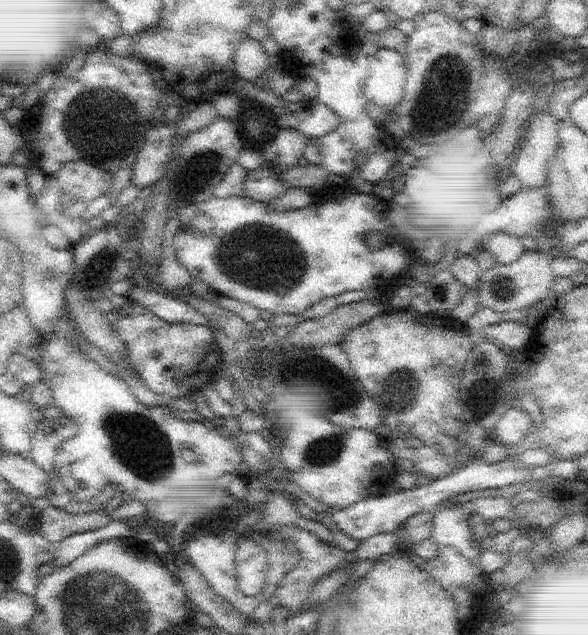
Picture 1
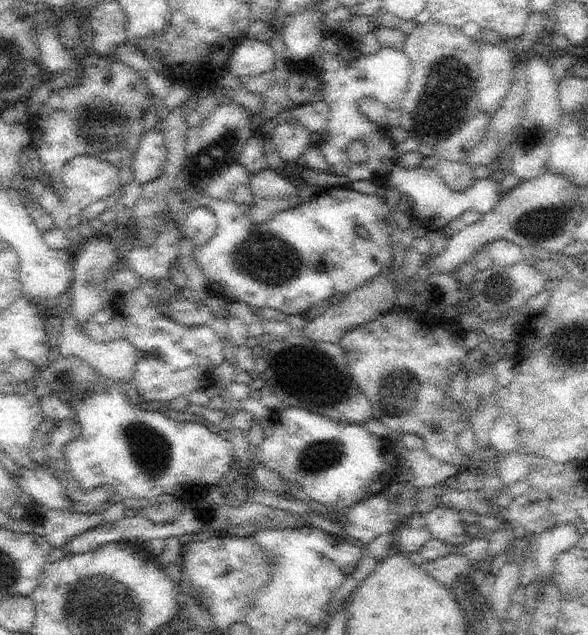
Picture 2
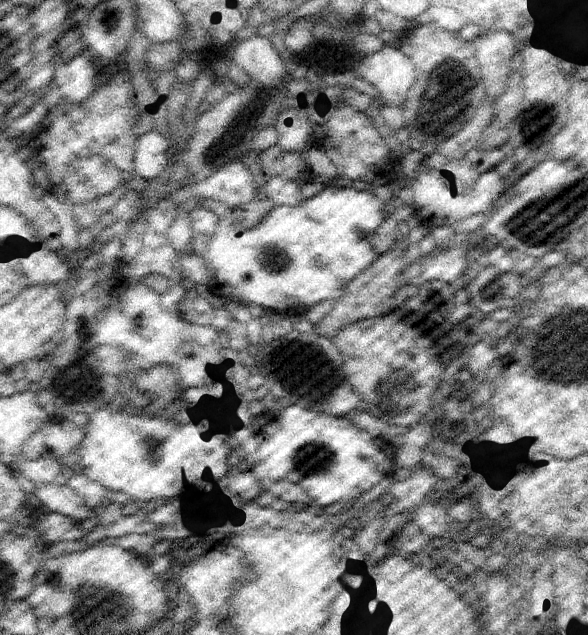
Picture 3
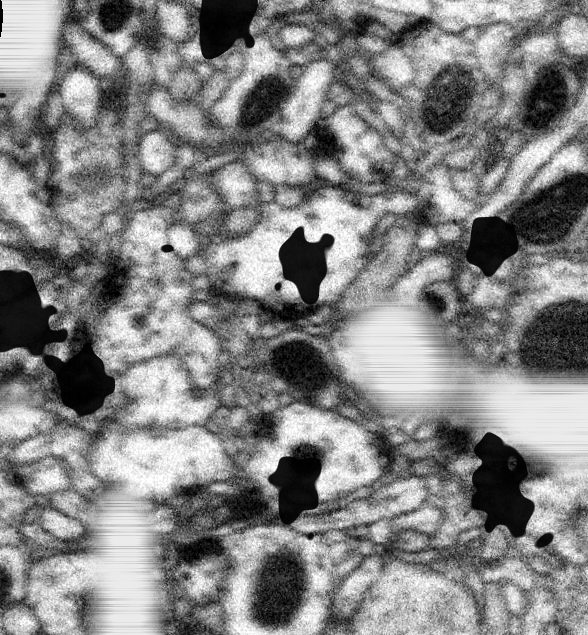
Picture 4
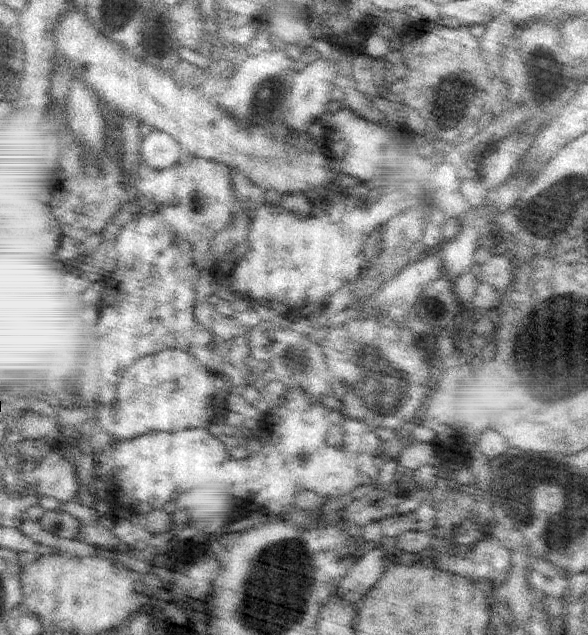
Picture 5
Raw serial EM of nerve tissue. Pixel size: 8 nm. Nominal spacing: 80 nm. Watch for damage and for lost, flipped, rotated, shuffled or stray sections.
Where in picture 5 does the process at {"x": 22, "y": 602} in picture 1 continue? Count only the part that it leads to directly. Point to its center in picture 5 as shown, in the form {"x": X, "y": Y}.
{"x": 25, "y": 626}

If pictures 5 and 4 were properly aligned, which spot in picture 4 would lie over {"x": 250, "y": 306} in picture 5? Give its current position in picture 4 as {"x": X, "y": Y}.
{"x": 250, "y": 306}

